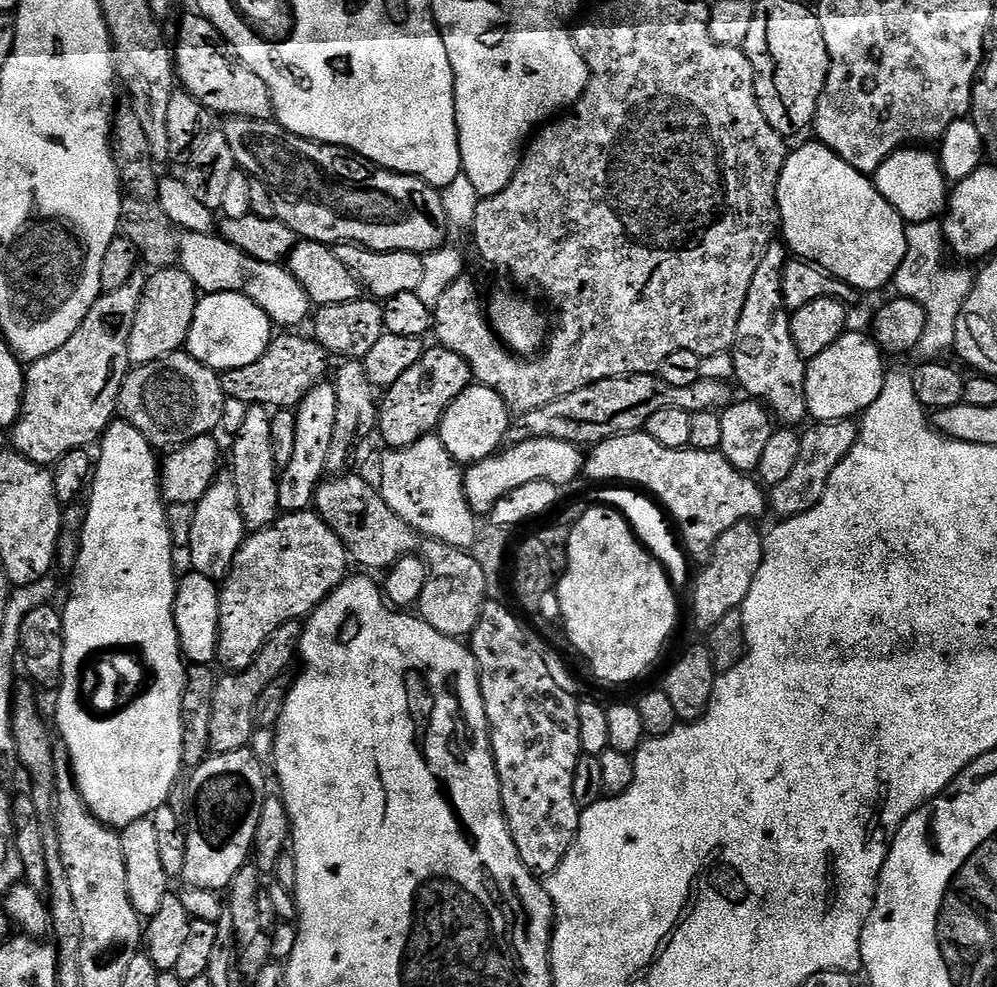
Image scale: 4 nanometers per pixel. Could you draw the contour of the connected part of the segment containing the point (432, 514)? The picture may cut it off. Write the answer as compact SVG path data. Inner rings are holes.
M439 435L422 436L408 447L385 449L380 460L378 487L383 500L404 522L427 539L440 540L456 549L469 551L480 529L476 513L465 498L464 473L461 465L449 454Z

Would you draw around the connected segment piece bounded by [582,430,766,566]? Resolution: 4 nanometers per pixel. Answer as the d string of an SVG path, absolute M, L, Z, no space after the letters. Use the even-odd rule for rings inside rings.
M643 430L612 436L595 445L587 453L582 472L592 480L625 480L628 483L625 485L649 488L644 490L659 501L675 523L676 520L680 523L678 536L682 547L700 566L707 564L718 538L722 538L730 526L738 526L743 520L755 521L764 508L766 512L765 489L751 475L730 466L718 450L700 452L691 446L667 448L654 442Z

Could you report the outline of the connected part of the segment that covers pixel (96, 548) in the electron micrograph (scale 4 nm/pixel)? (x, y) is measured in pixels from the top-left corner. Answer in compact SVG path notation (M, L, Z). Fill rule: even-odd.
M117 419L115 422L108 425L108 429L104 431L102 439L99 441L98 449L100 448L100 456L98 452L98 459L94 464L94 475L90 481L90 495L87 497L86 511L84 514L84 527L80 529L78 535L80 538L80 549L76 555L76 563L70 569L72 575L72 589L68 592L68 601L62 604L62 615L64 618L64 641L66 642L66 650L62 658L62 674L63 680L60 681L58 695L60 701L56 704L56 724L54 720L54 728L60 736L64 739L64 744L68 747L68 756L72 759L70 770L74 775L77 787L80 789L88 808L91 809L102 823L108 825L110 828L122 830L126 826L130 826L130 822L138 822L139 820L147 820L151 817L153 812L157 812L160 808L165 807L168 802L168 795L174 786L174 782L179 780L184 768L184 759L182 758L182 693L184 693L184 677L186 675L186 661L180 651L180 639L178 638L178 630L174 622L174 602L176 601L176 585L178 583L178 571L176 572L176 564L172 561L172 552L174 553L174 545L172 542L172 535L168 529L168 513L166 511L166 501L160 490L160 474L158 471L158 456L154 451L148 440L138 430L134 430L134 426L130 426L122 419Z

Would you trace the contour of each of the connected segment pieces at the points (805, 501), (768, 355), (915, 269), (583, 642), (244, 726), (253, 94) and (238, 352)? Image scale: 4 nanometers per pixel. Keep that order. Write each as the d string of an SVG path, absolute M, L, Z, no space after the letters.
M855 419L851 420L822 420L805 427L800 432L800 449L798 450L798 462L794 470L783 482L771 485L770 508L777 512L777 517L787 518L806 514L818 502L822 502L822 494L826 494L830 474L838 470L842 458L846 458L854 450L856 439L860 433L860 425Z
M780 242L772 243L766 254L762 254L754 282L750 282L750 294L746 294L746 306L742 306L742 318L738 318L738 334L730 351L734 358L735 383L740 383L751 399L765 405L781 425L800 426L809 419L804 393L808 360L794 342L792 317L782 298L782 276L789 259L787 247Z
M936 220L921 224L908 224L906 234L906 258L896 271L895 291L899 295L918 302L926 310L926 330L922 334L919 355L924 358L940 358L944 351L951 349L956 342L958 314L966 302L974 283L973 273L964 268L944 268L946 245L941 225Z
M588 508L581 514L580 521L573 526L572 533L568 536L568 569L559 577L554 588L554 596L560 599L560 612L564 615L564 628L568 631L569 642L588 659L588 664L598 679L605 680L608 684L628 684L631 680L638 679L659 658L664 643L671 638L672 631L676 628L676 596L672 591L674 585L668 573L664 571L664 565L640 543L623 511L615 512L612 508Z
M288 620L258 650L256 661L241 672L228 672L221 675L216 682L214 690L214 715L210 718L210 749L213 753L229 752L230 750L242 750L253 742L252 732L256 728L254 718L254 706L256 700L262 695L262 690L278 678L278 674L291 669L292 659L297 659L300 650L300 634L302 624L299 620Z
M193 14L181 18L176 44L174 40L174 67L179 87L217 117L273 119L272 92L266 82L237 58L223 34L205 16Z
M233 292L204 294L196 301L186 351L207 368L215 368L217 373L222 374L231 368L258 362L273 339L272 319L257 304L250 302L250 298Z

